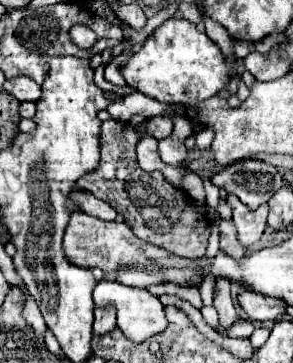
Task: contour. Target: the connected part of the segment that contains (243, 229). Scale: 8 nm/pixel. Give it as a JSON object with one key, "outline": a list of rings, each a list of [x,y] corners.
{"outline":[[[228,196],[228,202],[234,210],[234,224],[238,230],[238,242],[242,246],[250,246],[250,244],[258,242],[262,232],[266,230],[268,204],[262,204],[256,210],[248,210],[236,196]]]}

